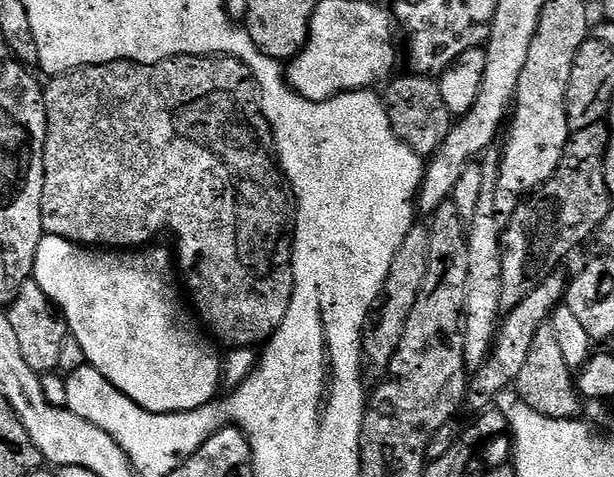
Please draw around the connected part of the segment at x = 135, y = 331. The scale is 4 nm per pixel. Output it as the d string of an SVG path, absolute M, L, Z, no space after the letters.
M44 235L37 246L33 278L37 286L45 290L52 304L58 307L70 335L81 342L87 364L96 368L117 390L150 412L197 410L212 403L215 395L221 392L221 352L193 315L181 292L179 297L174 288L177 272L173 267L172 253L155 247L159 246L147 246L142 250L96 250L65 238Z

